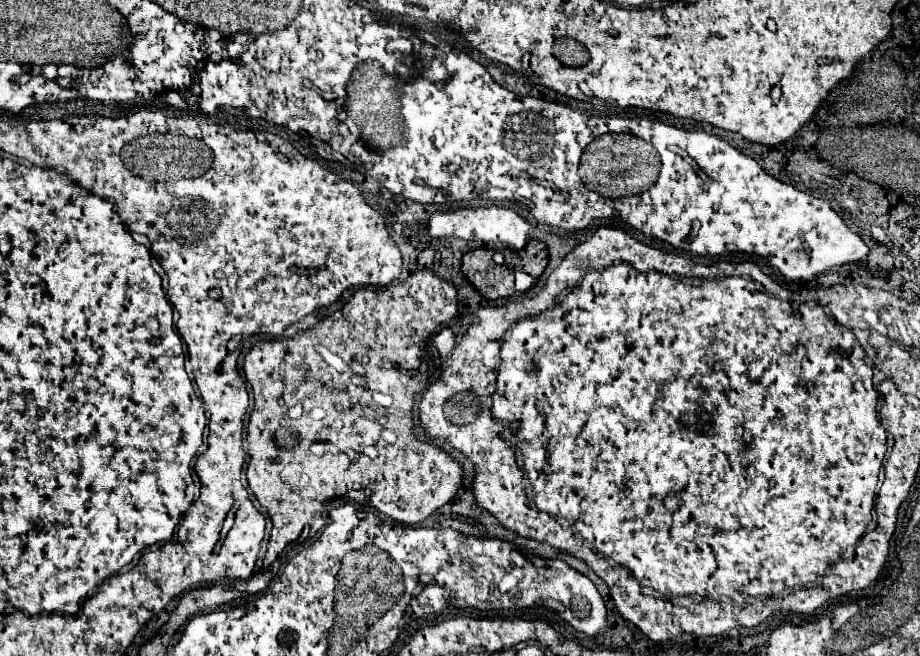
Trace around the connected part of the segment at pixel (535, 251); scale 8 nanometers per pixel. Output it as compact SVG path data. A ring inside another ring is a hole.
M529 240L529 244L517 252L517 260L521 262L521 268L525 268L525 272L529 272L531 276L539 278L547 266L547 246L541 240Z

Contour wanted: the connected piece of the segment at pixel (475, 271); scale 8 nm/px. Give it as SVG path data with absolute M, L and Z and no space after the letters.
M477 248L463 256L463 274L487 300L509 298L515 294L515 268L513 264L495 264L493 250Z

